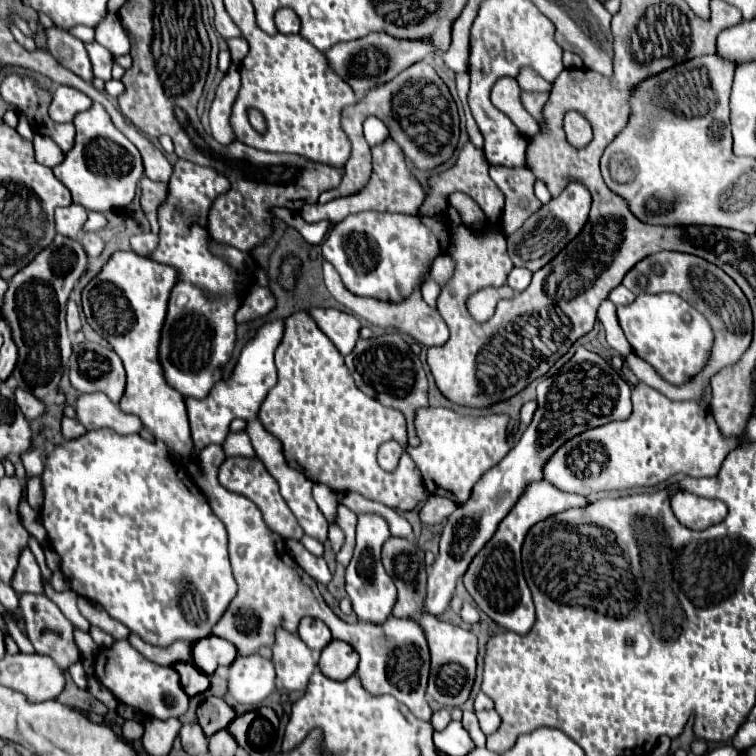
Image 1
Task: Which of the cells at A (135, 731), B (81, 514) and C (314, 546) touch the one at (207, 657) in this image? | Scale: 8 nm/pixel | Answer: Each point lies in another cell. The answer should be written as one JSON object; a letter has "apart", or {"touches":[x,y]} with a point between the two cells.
{"A":"apart","B":{"touches":[203,637]},"C":"apart"}

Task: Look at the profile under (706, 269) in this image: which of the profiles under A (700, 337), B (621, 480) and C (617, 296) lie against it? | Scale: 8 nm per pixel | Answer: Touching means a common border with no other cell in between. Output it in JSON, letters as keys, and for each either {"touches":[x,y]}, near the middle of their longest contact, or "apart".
{"A":{"touches":[650,364]},"B":{"touches":[673,399]},"C":{"touches":[628,288]}}

